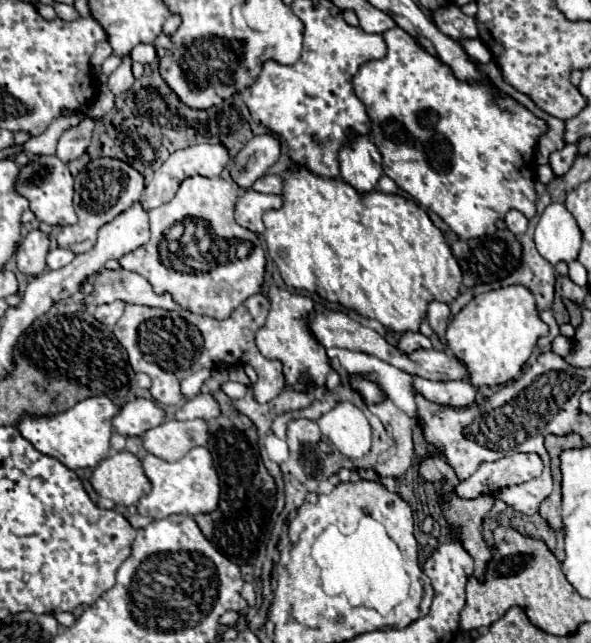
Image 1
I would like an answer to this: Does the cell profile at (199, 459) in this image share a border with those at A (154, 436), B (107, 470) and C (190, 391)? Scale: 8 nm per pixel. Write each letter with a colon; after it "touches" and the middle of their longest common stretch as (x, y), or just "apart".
A: touches (180, 458)
B: touches (149, 482)
C: apart

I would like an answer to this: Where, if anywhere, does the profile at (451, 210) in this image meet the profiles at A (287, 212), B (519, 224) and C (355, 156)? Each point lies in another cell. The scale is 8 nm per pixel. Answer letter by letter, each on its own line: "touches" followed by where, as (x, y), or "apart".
A: touches (418, 204)
B: touches (519, 212)
C: touches (379, 152)

